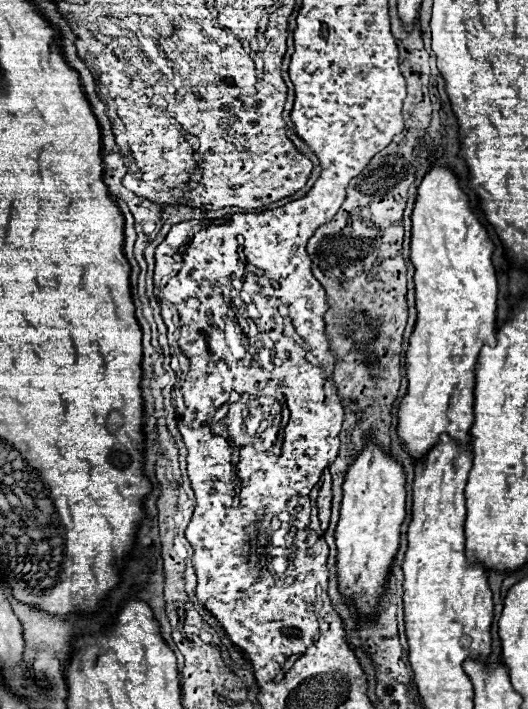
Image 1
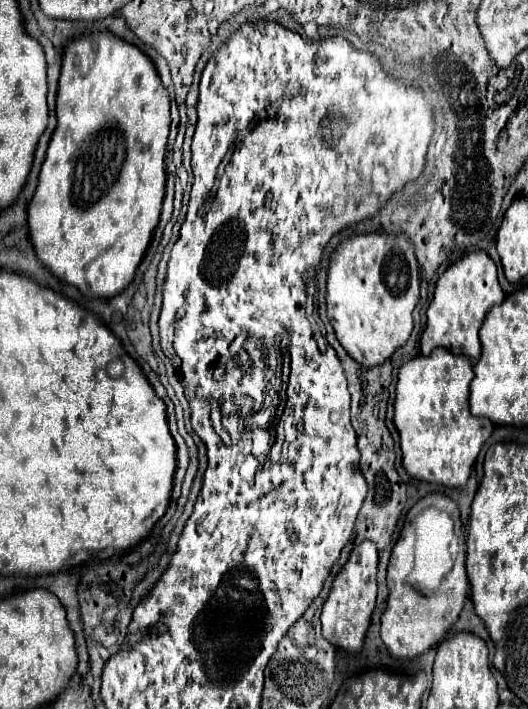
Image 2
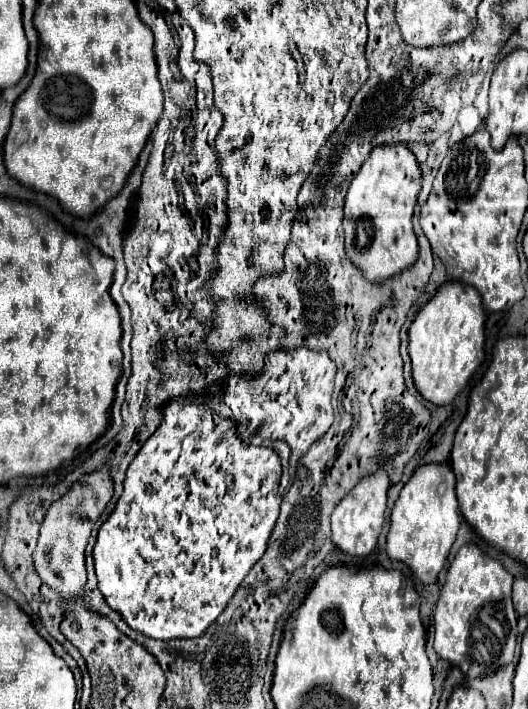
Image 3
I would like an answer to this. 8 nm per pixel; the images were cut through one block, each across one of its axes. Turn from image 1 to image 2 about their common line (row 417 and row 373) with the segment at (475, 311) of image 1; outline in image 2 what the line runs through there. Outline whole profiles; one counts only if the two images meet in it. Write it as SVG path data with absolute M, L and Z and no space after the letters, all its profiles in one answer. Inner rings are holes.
M436 348L430 356L418 356L406 362L398 370L396 402L394 402L394 424L400 432L402 464L406 472L418 480L444 484L444 486L466 486L470 470L480 454L482 444L490 438L494 424L486 418L476 418L470 414L468 406L468 386L472 382L472 362L466 356L452 354L446 348Z

